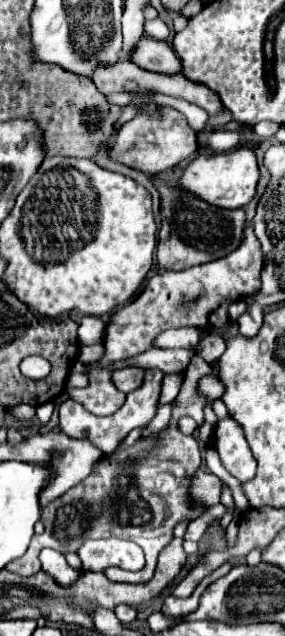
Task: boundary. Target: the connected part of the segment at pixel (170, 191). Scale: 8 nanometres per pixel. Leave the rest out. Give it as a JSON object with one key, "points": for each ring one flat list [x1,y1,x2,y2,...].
{"points":[[150,176,154,188,160,194,160,232,158,232,158,264,164,270,184,270,190,266,206,264,212,260,218,260,222,256,228,256,236,246,240,244,242,230,246,226,244,210,226,210,212,206,198,196,194,196,188,190,182,190,180,186,174,186,166,182,164,178]]}

